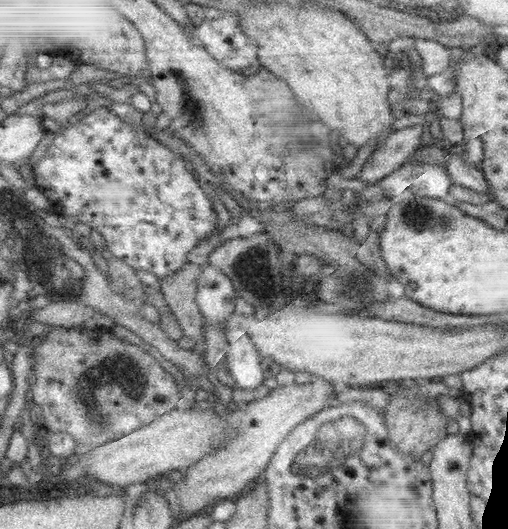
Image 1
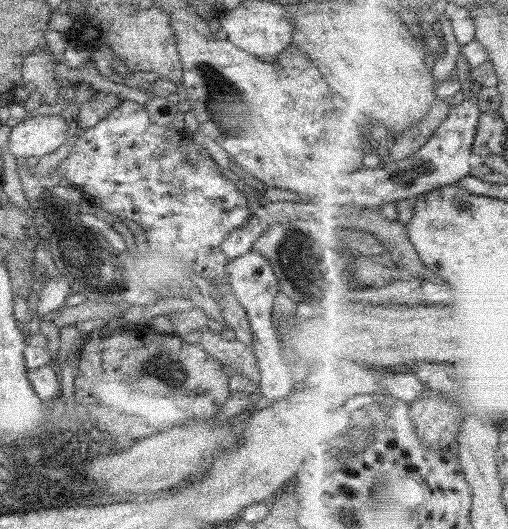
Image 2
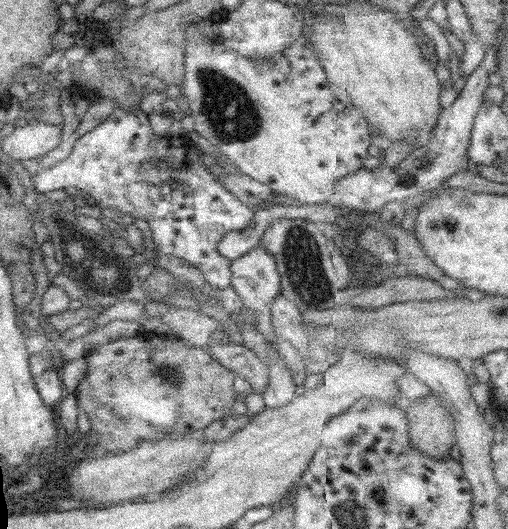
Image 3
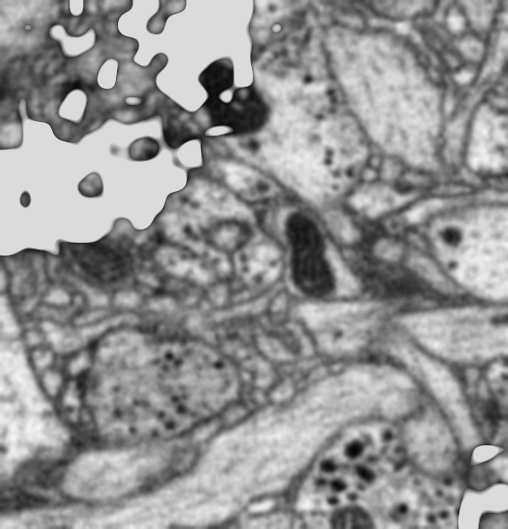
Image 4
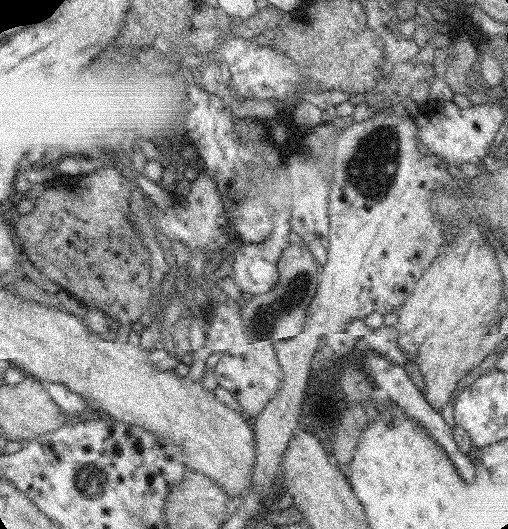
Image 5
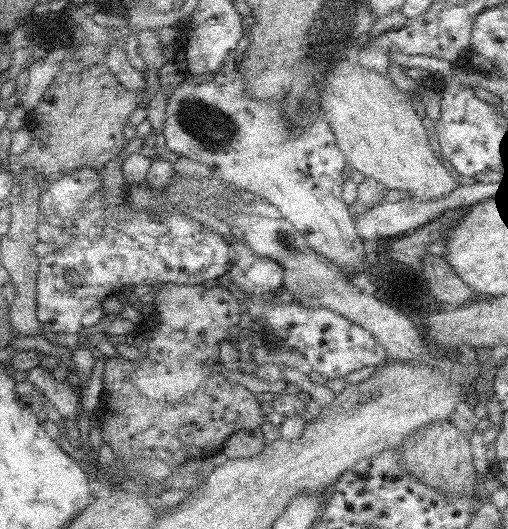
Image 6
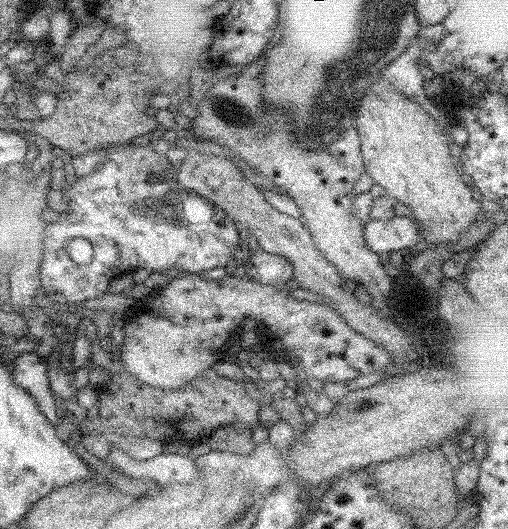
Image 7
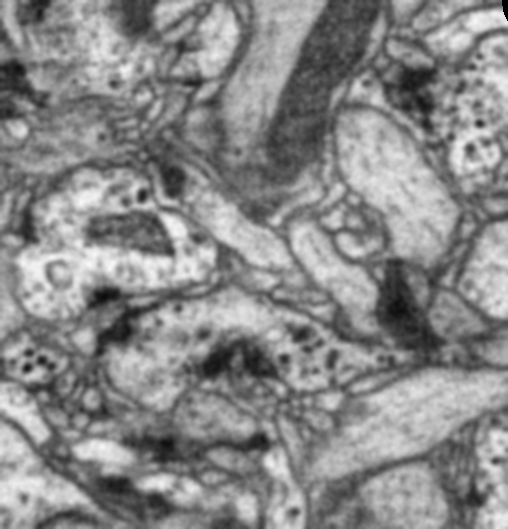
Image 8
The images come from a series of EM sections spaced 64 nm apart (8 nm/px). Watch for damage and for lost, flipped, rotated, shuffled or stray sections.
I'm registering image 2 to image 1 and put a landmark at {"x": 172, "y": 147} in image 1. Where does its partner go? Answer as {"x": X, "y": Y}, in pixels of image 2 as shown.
{"x": 204, "y": 139}

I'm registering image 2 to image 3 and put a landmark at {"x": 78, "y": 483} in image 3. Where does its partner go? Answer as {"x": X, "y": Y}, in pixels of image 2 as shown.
{"x": 77, "y": 481}

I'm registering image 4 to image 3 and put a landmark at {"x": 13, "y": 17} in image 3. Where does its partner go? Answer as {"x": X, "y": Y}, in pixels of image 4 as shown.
{"x": 13, "y": 9}

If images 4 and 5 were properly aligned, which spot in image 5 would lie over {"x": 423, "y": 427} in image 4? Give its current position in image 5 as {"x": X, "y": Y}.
{"x": 211, "y": 492}

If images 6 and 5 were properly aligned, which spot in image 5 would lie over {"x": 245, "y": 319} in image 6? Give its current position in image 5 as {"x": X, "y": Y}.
{"x": 213, "y": 278}

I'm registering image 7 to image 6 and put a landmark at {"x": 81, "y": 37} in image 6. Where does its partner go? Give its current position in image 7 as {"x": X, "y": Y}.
{"x": 119, "y": 13}

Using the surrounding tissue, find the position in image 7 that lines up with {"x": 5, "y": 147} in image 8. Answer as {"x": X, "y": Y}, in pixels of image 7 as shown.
{"x": 33, "y": 118}

